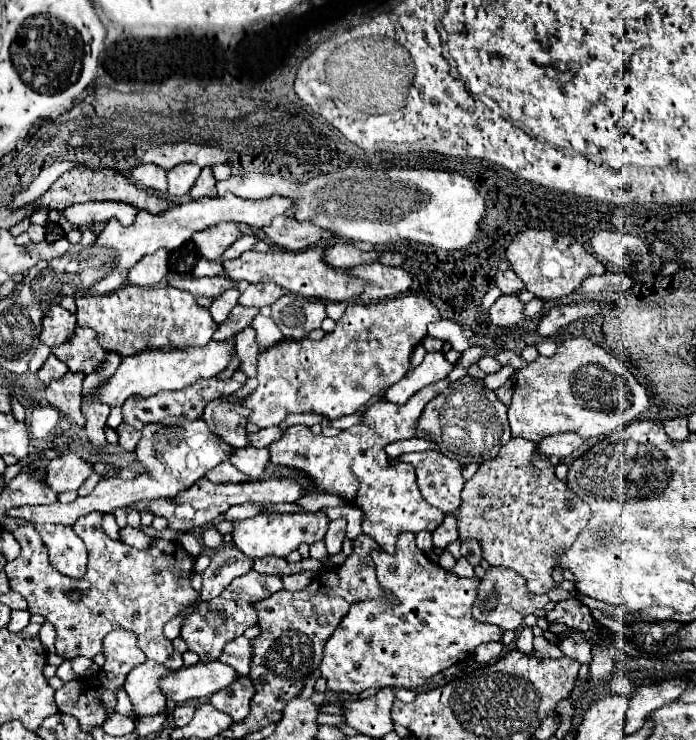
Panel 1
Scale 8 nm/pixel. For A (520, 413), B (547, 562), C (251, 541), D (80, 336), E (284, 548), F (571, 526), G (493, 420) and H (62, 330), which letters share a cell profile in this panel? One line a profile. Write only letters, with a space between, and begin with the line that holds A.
A
B F
C E
D
G
H

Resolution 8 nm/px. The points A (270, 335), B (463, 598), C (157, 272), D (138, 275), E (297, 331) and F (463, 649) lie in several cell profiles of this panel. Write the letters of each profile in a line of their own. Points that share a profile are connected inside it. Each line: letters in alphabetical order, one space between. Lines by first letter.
A
B F
C D
E

